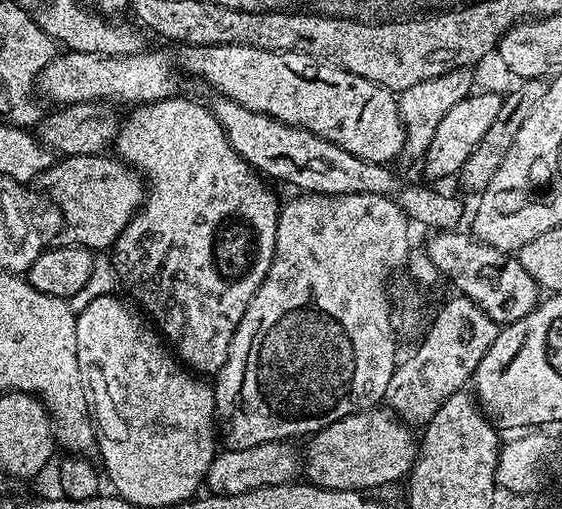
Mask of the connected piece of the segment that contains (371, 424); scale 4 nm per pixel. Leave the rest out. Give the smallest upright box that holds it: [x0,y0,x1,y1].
[304,406,419,492]

